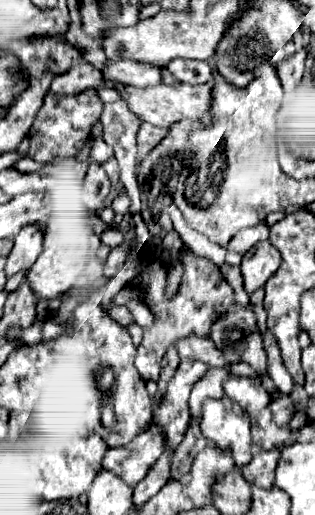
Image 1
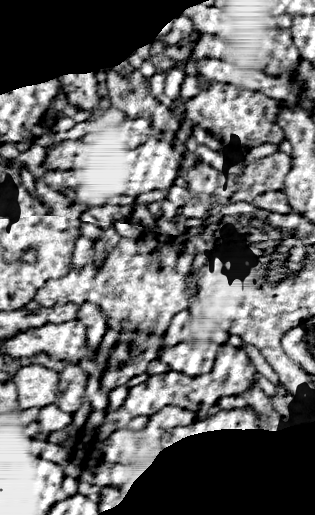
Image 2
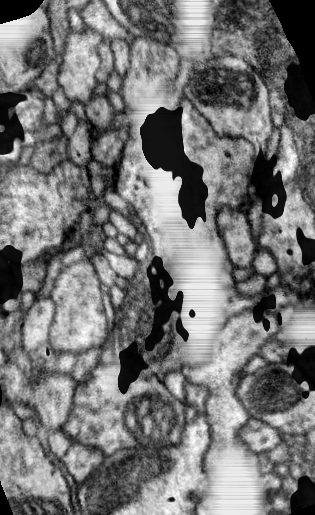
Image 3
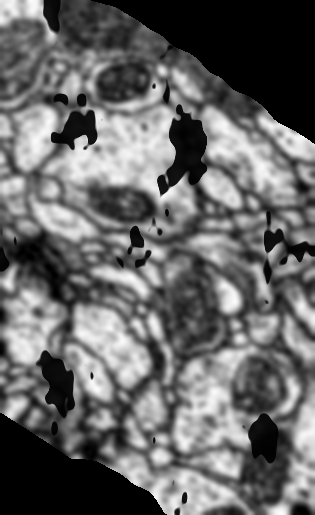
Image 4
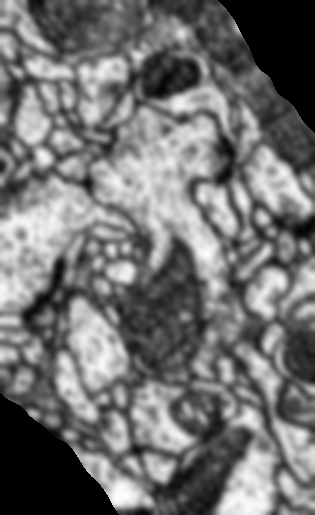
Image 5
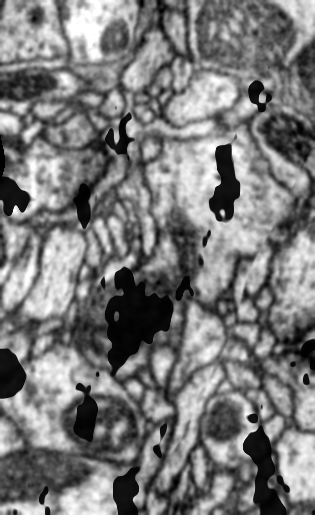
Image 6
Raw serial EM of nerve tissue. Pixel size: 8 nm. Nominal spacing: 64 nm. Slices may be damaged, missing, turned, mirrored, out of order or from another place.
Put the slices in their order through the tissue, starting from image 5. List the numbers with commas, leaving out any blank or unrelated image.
5, 3, 6, 4, 1, 2

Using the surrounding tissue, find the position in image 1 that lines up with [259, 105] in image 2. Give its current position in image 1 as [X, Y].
[54, 102]

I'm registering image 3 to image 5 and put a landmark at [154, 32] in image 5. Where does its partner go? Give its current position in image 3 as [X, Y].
[216, 40]

